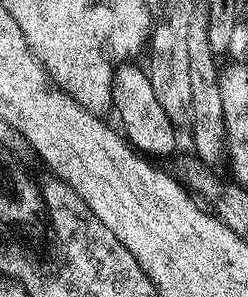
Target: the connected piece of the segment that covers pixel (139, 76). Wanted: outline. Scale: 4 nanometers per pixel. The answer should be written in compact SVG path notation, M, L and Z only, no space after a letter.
M132 61L123 62L113 73L111 106L124 125L123 134L135 149L150 157L171 156L178 147L176 146L176 127L157 102L147 70L143 66L140 68L134 64L136 63Z

